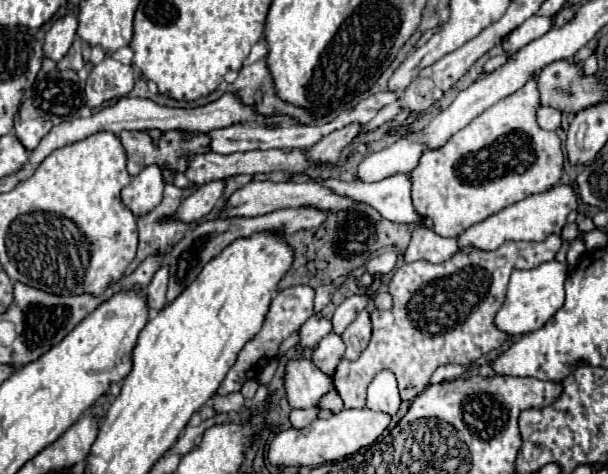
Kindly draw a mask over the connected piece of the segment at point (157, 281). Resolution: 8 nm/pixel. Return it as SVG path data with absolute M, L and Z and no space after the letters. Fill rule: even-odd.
M162 263L162 267L154 273L154 279L144 289L148 305L160 311L166 305L166 287L168 287L168 263Z

